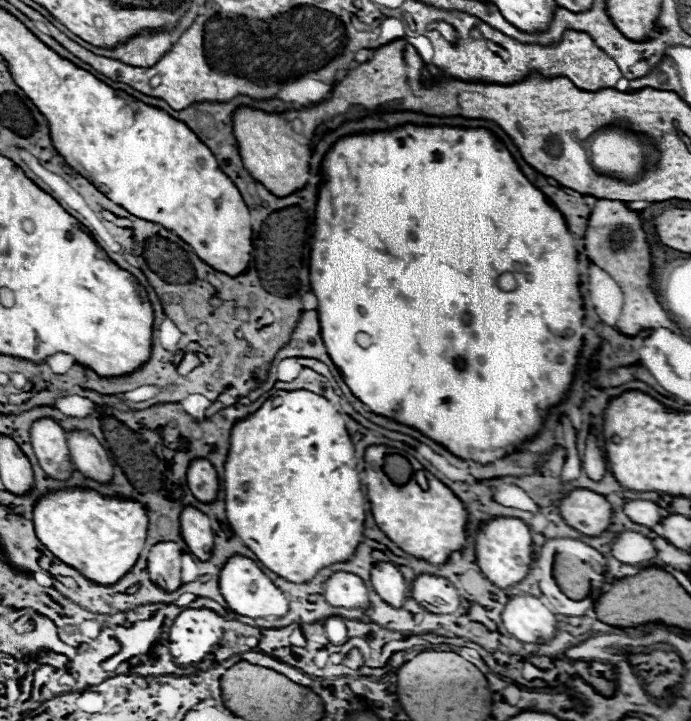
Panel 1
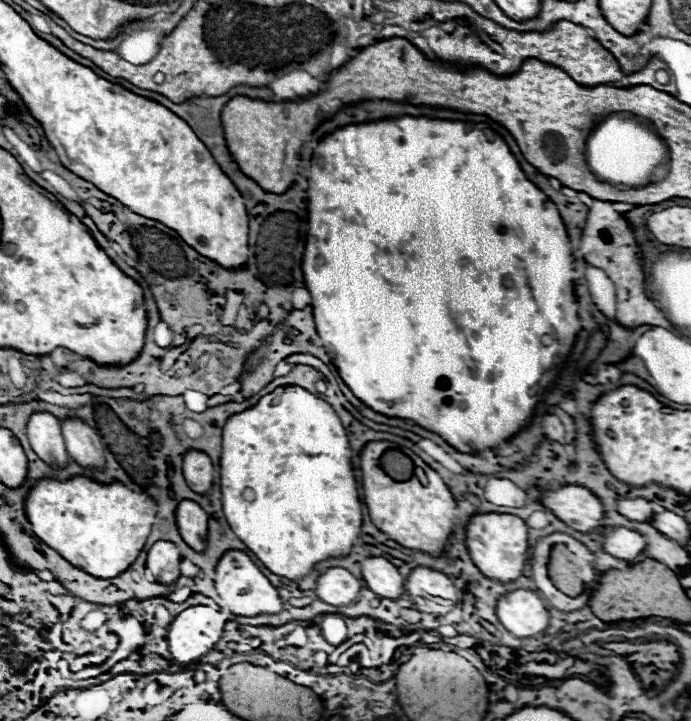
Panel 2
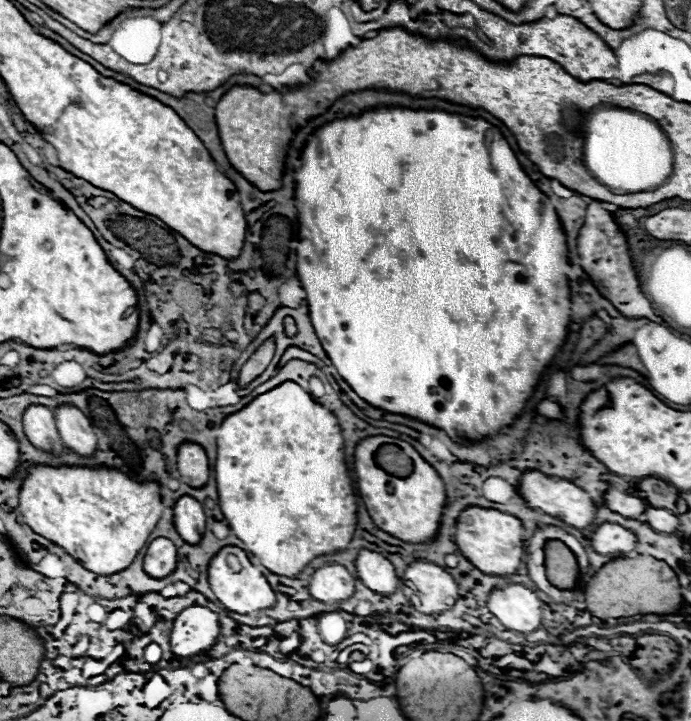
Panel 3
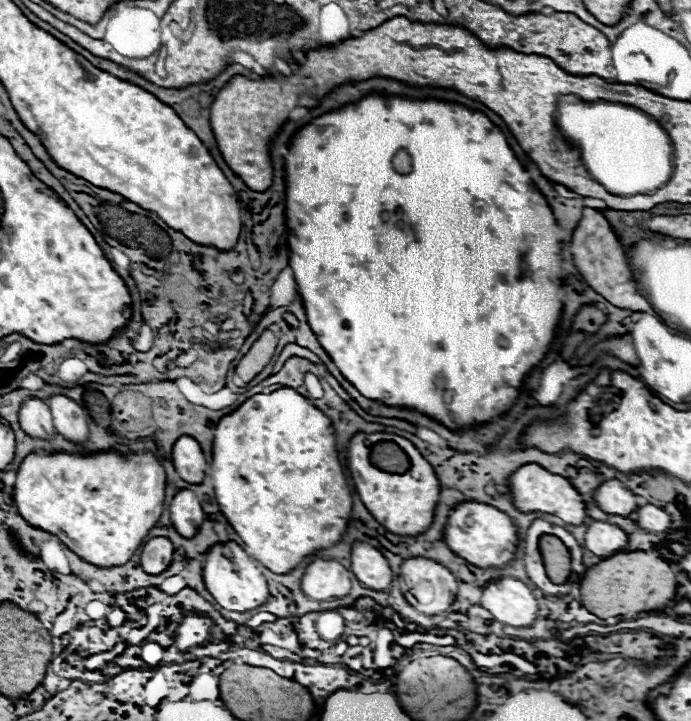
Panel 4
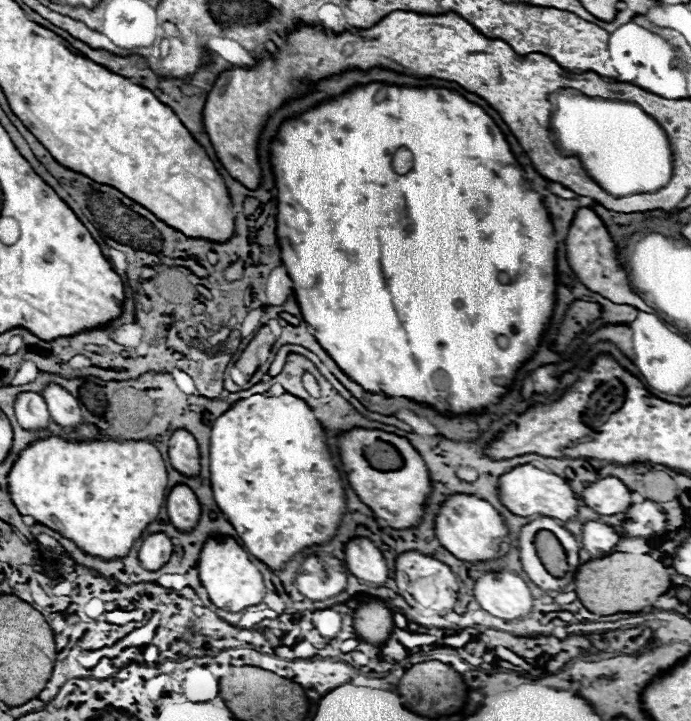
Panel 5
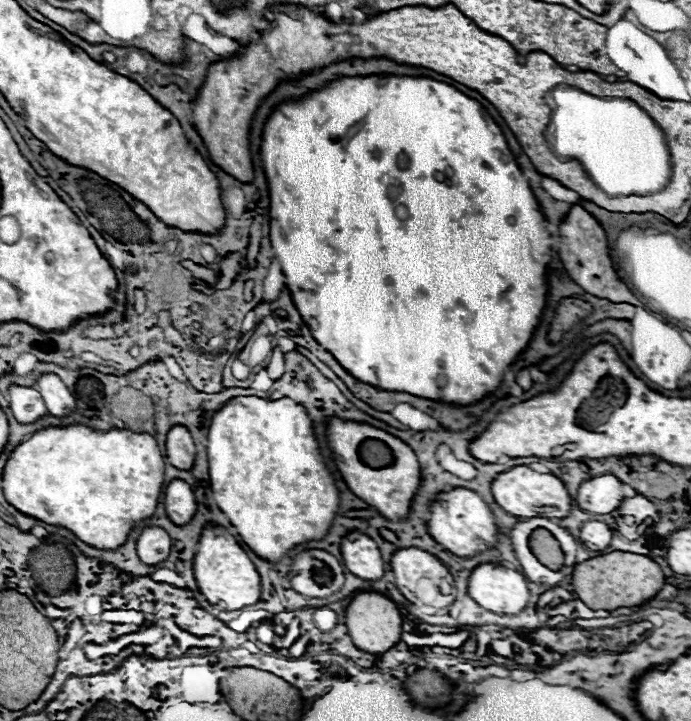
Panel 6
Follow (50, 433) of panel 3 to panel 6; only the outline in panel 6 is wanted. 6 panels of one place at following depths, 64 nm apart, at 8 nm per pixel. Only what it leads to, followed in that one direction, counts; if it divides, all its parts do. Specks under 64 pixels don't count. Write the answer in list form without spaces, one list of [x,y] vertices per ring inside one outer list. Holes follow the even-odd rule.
[[[10,386],[10,408],[20,424],[32,424],[48,416],[46,404],[38,390],[24,386]]]

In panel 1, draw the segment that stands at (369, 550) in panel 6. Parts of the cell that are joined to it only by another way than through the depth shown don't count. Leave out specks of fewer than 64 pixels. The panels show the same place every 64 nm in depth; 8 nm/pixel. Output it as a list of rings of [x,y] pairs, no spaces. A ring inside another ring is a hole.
[[[378,562],[370,568],[370,582],[374,592],[394,608],[402,608],[408,600],[410,588],[402,572],[390,562]]]

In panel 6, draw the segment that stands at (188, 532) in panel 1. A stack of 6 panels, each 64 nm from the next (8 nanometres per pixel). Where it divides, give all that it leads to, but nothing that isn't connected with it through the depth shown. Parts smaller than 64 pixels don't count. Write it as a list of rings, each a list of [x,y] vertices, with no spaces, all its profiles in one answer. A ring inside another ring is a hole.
[[[172,480],[166,490],[164,490],[164,504],[166,504],[166,514],[176,526],[186,526],[196,514],[196,498],[192,488],[182,482],[182,480]]]

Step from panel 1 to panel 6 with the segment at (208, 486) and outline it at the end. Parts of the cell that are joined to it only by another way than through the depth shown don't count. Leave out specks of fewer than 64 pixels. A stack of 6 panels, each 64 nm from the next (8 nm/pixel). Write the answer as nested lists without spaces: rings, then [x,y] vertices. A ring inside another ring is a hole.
[[[174,426],[166,438],[166,460],[178,470],[190,470],[196,460],[196,444],[184,426]]]

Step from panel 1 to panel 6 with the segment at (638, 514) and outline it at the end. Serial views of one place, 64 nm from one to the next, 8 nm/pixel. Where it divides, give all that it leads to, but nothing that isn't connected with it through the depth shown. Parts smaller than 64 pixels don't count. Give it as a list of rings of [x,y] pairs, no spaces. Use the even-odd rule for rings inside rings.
[[[606,474],[582,482],[576,496],[576,504],[592,514],[610,514],[620,508],[626,496],[626,486],[616,476]]]

